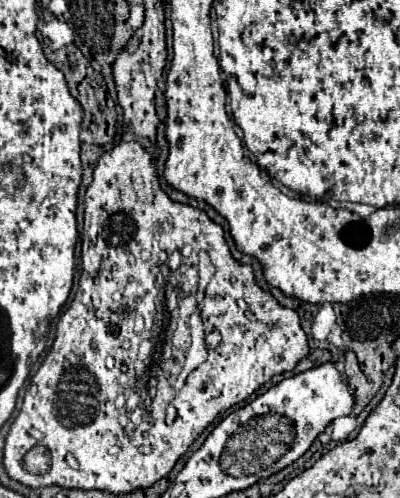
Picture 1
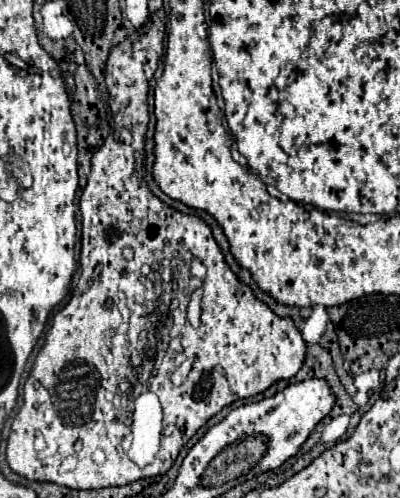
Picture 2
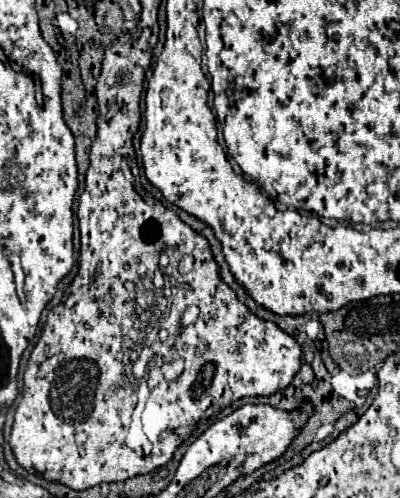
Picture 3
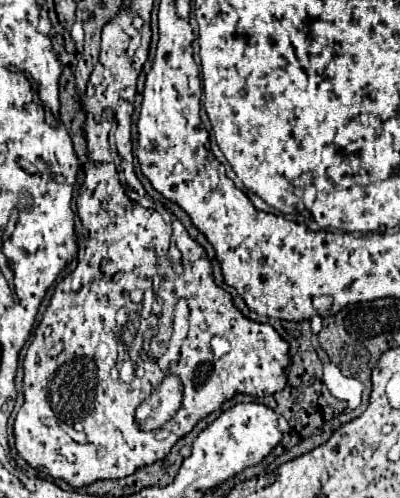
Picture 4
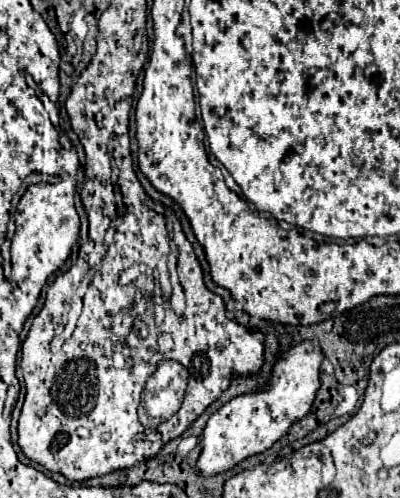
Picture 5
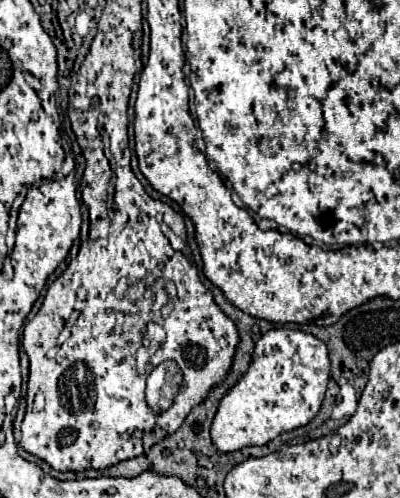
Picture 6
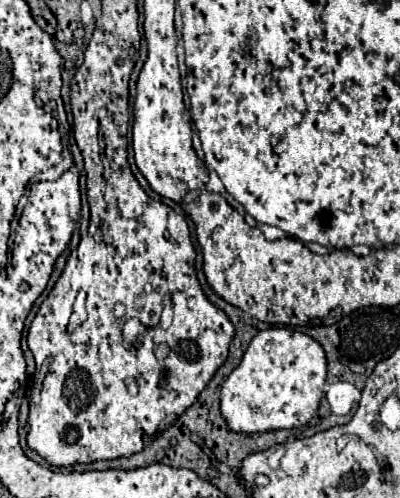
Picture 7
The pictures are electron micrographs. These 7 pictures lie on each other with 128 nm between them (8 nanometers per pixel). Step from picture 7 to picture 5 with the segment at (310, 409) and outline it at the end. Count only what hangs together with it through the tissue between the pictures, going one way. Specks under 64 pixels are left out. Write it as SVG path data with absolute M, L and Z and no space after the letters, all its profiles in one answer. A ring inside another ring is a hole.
M300 342L290 350L282 352L282 358L274 366L274 374L282 374L282 378L274 376L268 390L258 394L244 394L226 402L204 426L201 436L202 450L197 461L197 468L203 475L213 476L232 469L248 456L262 454L276 440L280 440L286 430L310 410L310 396L306 388L320 386L320 368L324 354L318 344Z

